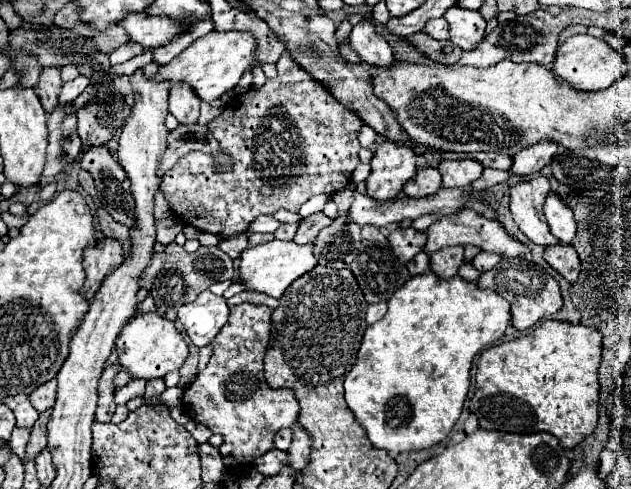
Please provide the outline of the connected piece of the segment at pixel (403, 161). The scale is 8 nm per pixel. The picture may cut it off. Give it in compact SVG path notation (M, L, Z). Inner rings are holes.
M382 141L370 161L370 175L366 179L366 195L376 201L392 201L404 181L416 173L416 153L410 145L396 145L394 141Z

